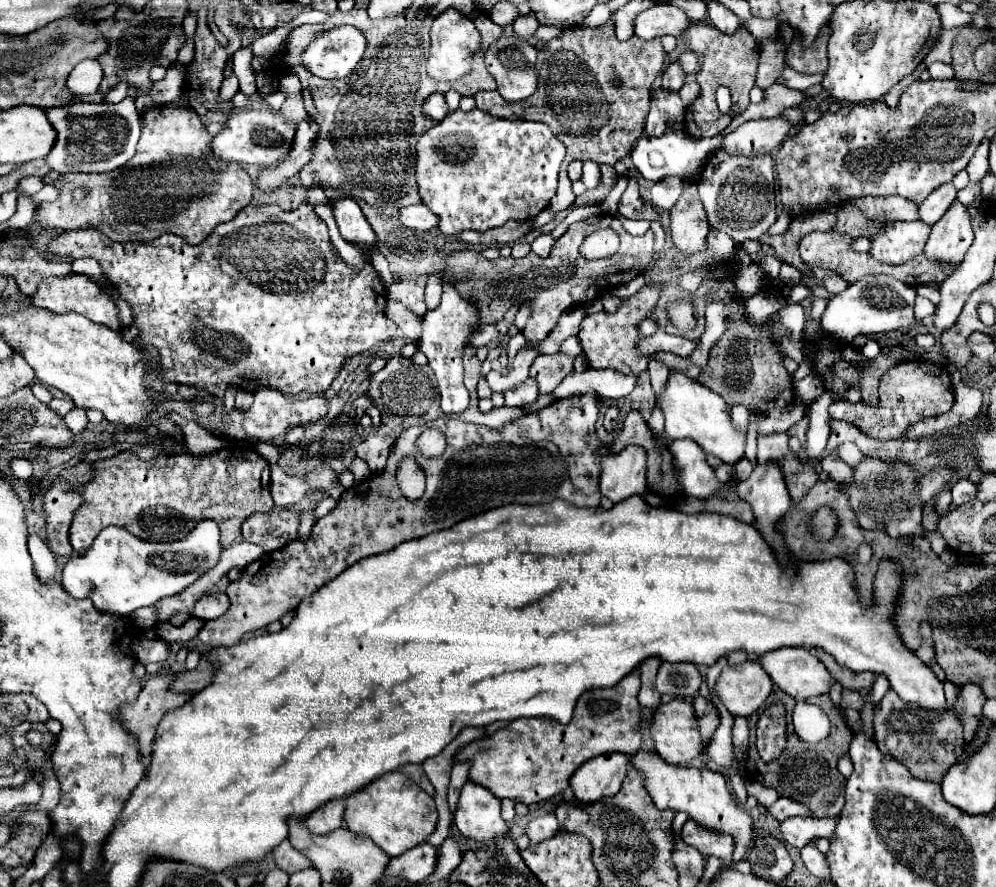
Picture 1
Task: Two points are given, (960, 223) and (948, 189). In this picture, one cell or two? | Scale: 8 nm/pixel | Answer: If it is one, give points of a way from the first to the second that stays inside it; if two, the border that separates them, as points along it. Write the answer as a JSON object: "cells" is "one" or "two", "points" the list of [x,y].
{"cells":"two","points":[[931,226],[944,216],[944,213],[950,209],[952,203],[956,200]]}

